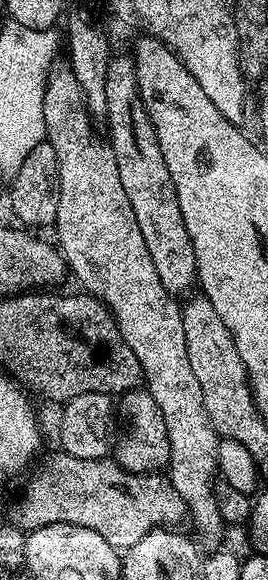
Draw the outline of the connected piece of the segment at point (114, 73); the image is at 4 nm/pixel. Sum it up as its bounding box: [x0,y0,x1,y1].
[104,53,198,296]

